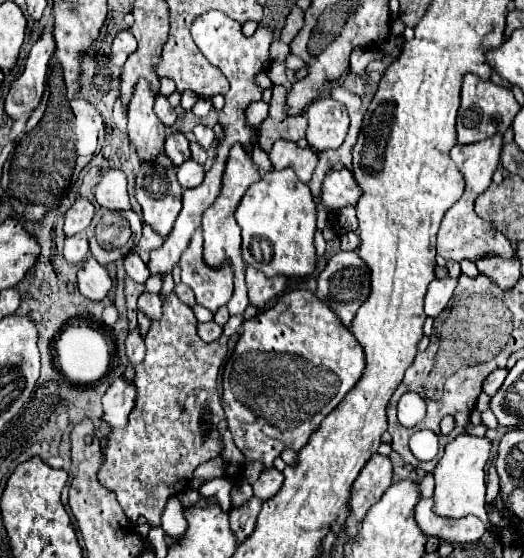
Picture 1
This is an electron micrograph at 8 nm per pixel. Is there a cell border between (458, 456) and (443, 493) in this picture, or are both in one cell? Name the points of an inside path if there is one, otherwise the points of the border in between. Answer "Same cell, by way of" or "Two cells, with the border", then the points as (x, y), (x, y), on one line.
Same cell, by way of (451, 461)

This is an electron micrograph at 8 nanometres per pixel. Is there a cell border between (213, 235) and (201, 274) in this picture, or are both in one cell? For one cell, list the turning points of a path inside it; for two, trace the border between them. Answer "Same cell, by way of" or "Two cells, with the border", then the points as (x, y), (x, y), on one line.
Two cells, with the border (201, 227), (203, 228), (203, 255), (206, 264), (218, 267), (225, 261), (229, 261), (234, 269), (234, 293), (226, 305)

